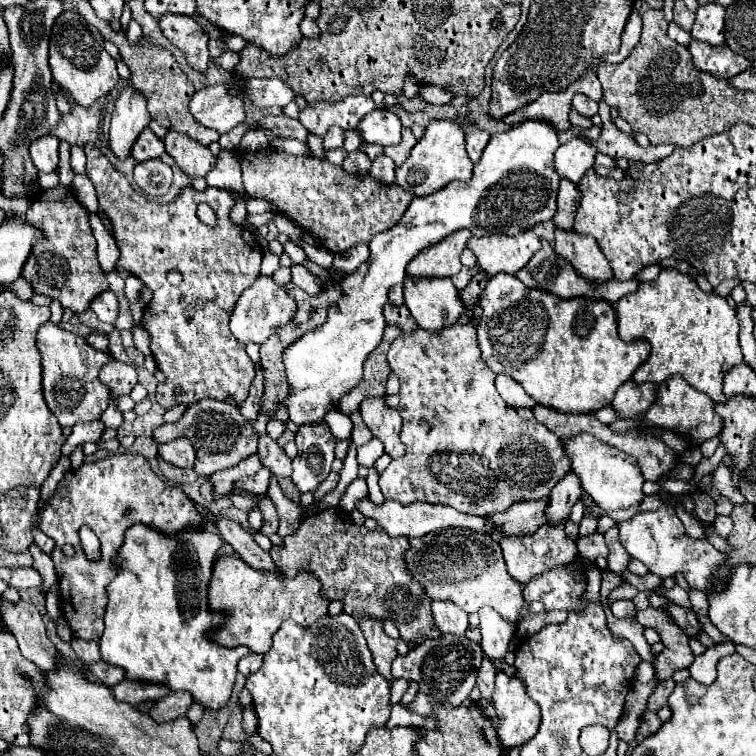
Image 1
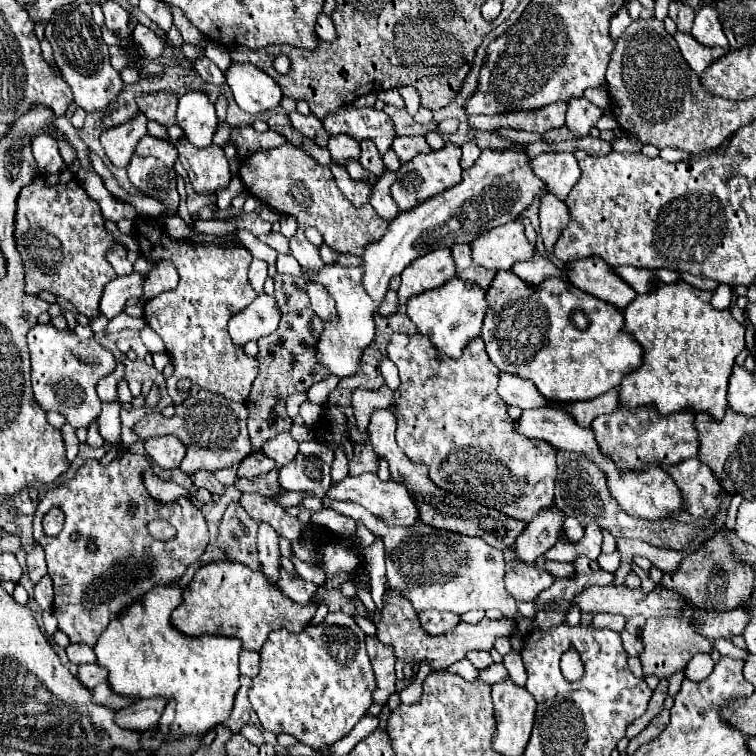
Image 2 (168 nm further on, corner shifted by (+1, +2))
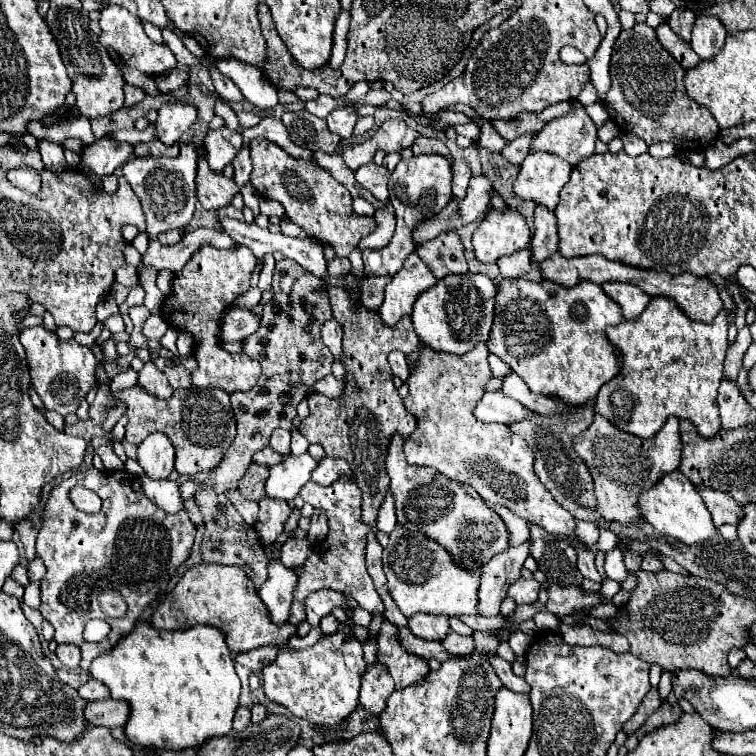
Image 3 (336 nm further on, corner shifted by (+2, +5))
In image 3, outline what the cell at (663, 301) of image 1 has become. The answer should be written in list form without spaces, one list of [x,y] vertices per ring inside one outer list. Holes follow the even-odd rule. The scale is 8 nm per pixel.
[[[725,295],[721,313],[711,323],[703,323],[689,319],[671,297],[653,297],[637,319],[625,319],[617,327],[609,327],[607,337],[623,353],[623,367],[617,377],[601,387],[595,413],[641,439],[651,439],[669,415],[693,421],[703,437],[717,435],[721,429],[717,389],[723,379],[723,359],[729,347],[727,327],[733,307],[731,297]]]

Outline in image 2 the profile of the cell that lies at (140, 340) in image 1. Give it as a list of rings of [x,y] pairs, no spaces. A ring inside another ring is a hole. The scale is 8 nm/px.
[[[144,326],[144,328],[142,328],[140,338],[142,338],[142,342],[146,344],[146,348],[148,348],[152,354],[154,354],[154,352],[166,352],[166,348],[164,348],[164,344],[162,344],[162,338],[160,338],[150,326]]]

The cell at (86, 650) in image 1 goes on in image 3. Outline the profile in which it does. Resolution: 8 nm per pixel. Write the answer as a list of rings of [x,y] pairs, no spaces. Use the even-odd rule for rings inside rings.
[[[61,643],[57,647],[57,657],[61,659],[61,663],[69,669],[69,671],[75,671],[79,669],[79,661],[81,661],[81,649],[77,645],[69,645],[69,643]]]

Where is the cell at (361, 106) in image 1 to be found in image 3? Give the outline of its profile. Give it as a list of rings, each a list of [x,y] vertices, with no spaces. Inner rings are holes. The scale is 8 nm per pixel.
[[[307,111],[283,113],[281,121],[285,123],[291,141],[299,147],[305,147],[311,151],[333,153],[337,151],[341,143],[341,137],[329,131],[329,127],[325,125],[325,119],[319,119]]]

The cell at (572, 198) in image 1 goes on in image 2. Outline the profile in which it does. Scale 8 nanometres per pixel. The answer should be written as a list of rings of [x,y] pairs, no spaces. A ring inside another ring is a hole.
[[[544,194],[540,198],[540,236],[544,240],[544,248],[550,254],[554,242],[560,232],[568,226],[568,210],[566,204],[552,194]]]

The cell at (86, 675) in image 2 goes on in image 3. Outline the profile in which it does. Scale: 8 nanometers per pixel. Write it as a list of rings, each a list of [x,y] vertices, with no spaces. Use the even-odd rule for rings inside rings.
[[[65,669],[59,671],[59,677],[61,677],[61,681],[65,681],[67,685],[71,685],[75,689],[79,689],[83,683],[87,683],[91,679],[91,675],[87,675],[87,673],[73,673],[73,671],[65,671]]]

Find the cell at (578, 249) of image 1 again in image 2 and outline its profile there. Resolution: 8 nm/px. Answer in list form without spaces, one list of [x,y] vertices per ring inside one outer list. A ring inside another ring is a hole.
[[[600,258],[568,262],[568,278],[580,290],[618,306],[620,310],[624,310],[624,306],[628,306],[636,298],[636,292],[620,276],[610,272],[608,264]]]

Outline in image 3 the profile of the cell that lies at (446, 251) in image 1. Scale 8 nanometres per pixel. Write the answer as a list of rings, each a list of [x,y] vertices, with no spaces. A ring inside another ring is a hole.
[[[413,251],[405,259],[403,269],[385,287],[385,301],[379,309],[379,315],[385,321],[385,325],[395,325],[403,315],[411,315],[415,299],[435,283],[437,277],[433,275],[433,271]]]

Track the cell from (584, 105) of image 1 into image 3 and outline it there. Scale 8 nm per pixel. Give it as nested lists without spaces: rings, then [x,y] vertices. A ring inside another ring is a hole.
[[[579,101],[571,103],[571,111],[545,125],[533,139],[533,151],[549,151],[569,161],[573,167],[577,161],[593,155],[597,143],[597,127]]]

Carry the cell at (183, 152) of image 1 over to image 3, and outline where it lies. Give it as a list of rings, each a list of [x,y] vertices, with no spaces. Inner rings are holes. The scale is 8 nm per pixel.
[[[199,149],[197,199],[203,205],[203,209],[217,211],[223,205],[227,205],[235,193],[237,193],[237,185],[231,179],[227,179],[223,173],[215,173],[207,163],[205,151]]]

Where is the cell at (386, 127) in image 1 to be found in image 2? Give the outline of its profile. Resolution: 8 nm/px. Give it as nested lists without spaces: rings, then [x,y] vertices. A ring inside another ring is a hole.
[[[340,108],[338,112],[330,112],[330,116],[322,118],[322,124],[332,136],[348,134],[354,140],[372,138],[380,154],[386,154],[396,136],[388,114],[376,108]]]

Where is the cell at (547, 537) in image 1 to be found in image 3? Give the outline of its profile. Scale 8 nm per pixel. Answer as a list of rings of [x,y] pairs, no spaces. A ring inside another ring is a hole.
[[[517,579],[511,587],[509,587],[509,597],[513,597],[517,603],[533,603],[537,601],[541,583],[537,583],[535,579]]]

